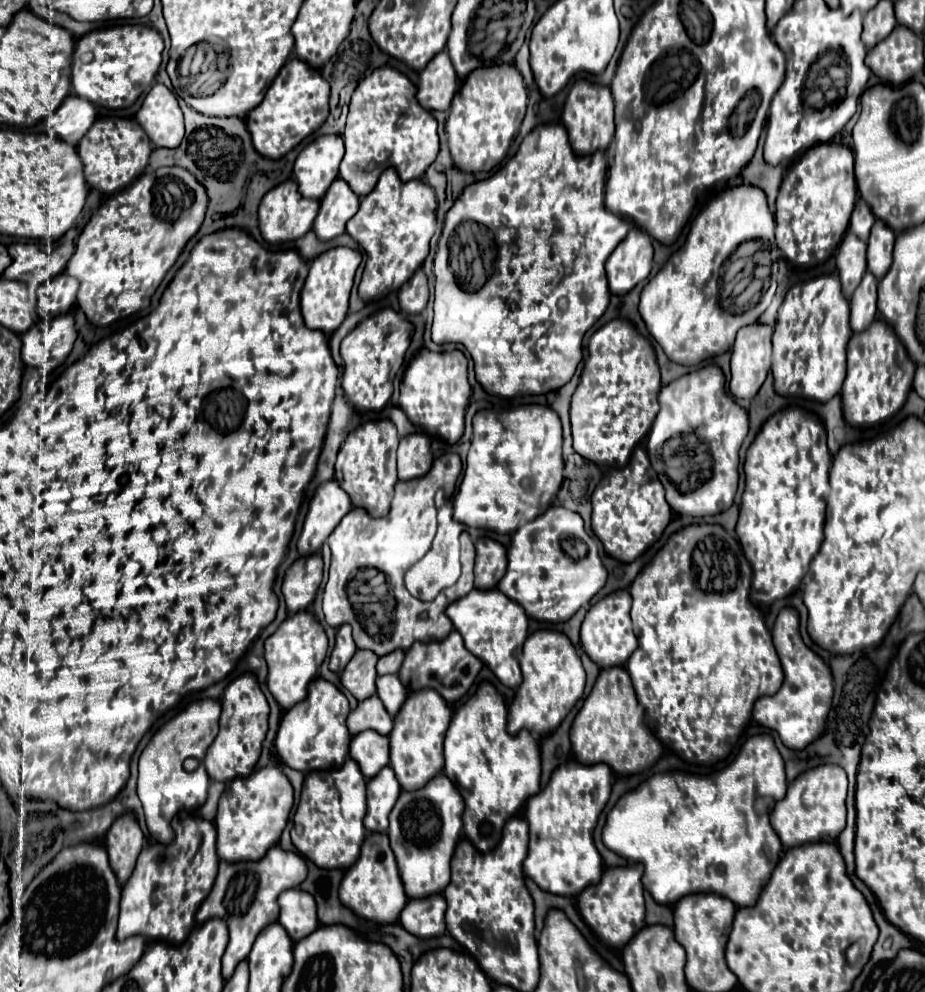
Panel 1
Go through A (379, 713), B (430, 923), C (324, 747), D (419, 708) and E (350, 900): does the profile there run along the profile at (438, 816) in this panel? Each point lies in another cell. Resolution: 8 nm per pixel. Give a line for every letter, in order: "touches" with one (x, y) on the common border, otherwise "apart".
A: apart
B: touches (425, 896)
C: apart
D: touches (423, 786)
E: touches (397, 865)

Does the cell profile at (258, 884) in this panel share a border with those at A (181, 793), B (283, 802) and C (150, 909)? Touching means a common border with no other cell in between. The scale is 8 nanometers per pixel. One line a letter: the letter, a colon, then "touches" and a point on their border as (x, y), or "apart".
A: apart
B: touches (249, 860)
C: touches (208, 893)

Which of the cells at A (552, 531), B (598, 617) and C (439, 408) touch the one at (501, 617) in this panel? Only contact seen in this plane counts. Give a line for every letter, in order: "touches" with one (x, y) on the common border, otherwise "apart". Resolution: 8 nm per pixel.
A: touches (513, 600)
B: apart
C: apart

